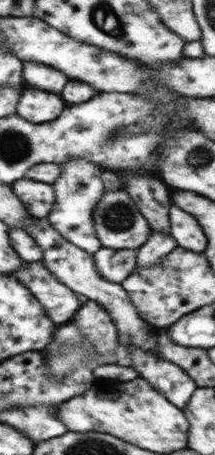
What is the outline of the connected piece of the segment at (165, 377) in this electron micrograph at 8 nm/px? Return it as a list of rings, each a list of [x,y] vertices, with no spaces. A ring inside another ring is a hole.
[[[33,218],[33,221],[25,229],[42,248],[43,259],[41,261],[45,268],[51,270],[53,276],[73,292],[85,295],[89,300],[95,301],[106,309],[118,329],[120,341],[124,341],[124,345],[136,347],[136,349],[132,348],[129,353],[131,353],[130,366],[137,371],[138,378],[148,381],[156,391],[162,393],[182,410],[197,388],[196,382],[181,367],[165,359],[160,359],[156,355],[156,337],[148,331],[149,324],[140,317],[138,310],[121,284],[106,281],[96,271],[93,255],[62,237],[47,218]]]

